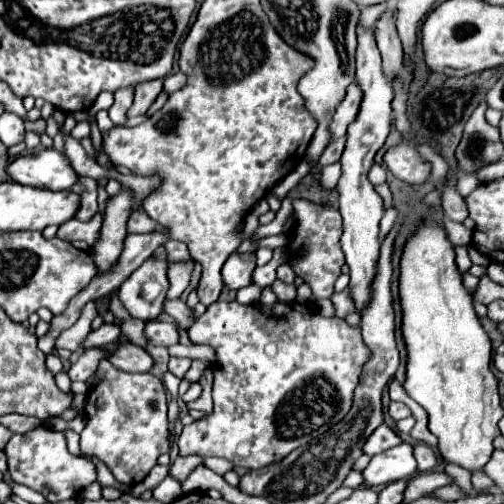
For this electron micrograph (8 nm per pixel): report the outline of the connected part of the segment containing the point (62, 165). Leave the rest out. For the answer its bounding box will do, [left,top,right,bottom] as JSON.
[7,149,79,191]

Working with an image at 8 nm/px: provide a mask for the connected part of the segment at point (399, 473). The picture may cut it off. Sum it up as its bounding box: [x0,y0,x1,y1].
[363,443,417,487]

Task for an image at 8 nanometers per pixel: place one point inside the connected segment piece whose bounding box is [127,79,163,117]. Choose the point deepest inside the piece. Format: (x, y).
(145, 93)

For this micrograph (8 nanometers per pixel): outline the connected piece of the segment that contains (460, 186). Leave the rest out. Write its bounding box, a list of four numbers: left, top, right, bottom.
[455,173,479,197]

